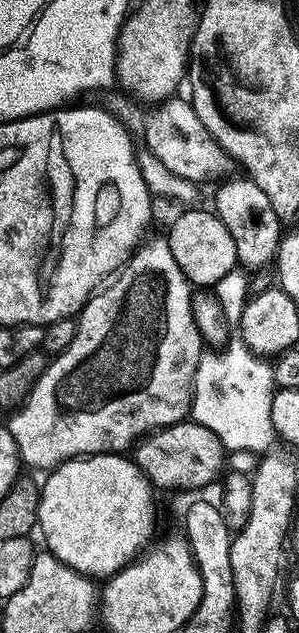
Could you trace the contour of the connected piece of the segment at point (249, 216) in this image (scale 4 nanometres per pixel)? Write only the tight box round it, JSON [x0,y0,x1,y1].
[213,178,281,270]

